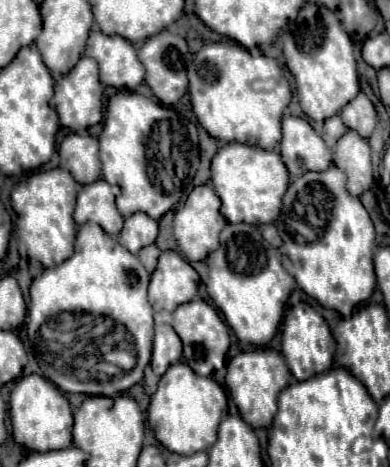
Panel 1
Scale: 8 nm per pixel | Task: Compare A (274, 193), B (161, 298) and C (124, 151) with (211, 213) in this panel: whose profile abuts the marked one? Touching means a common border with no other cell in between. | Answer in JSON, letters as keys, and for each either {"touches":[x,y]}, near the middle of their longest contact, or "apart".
{"A":{"touches":[220,202]},"B":{"touches":[183,257]},"C":{"touches":[184,198]}}

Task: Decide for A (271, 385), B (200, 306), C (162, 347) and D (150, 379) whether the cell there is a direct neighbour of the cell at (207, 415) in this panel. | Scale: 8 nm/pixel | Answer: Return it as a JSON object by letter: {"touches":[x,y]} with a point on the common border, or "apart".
{"A":{"touches":[225,391]},"B":{"touches":[194,370]},"C":{"touches":[169,366]},"D":{"touches":[157,386]}}

